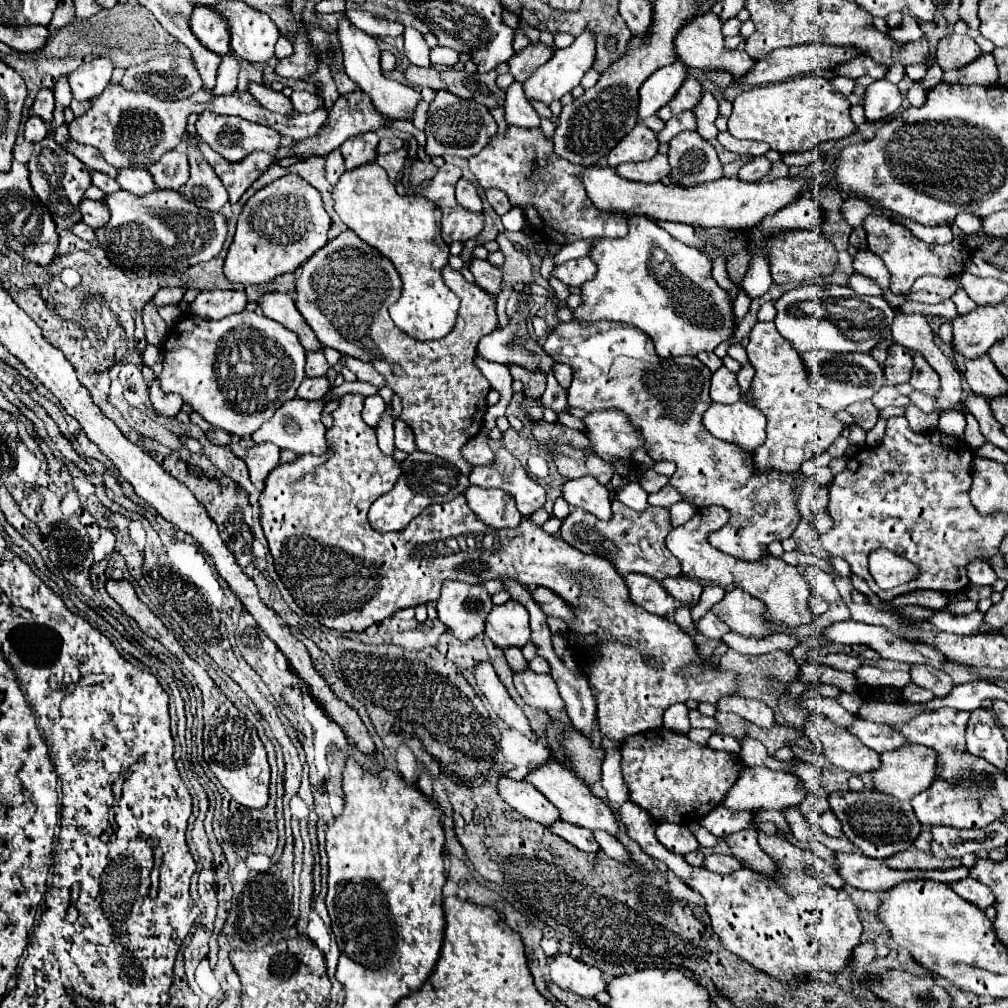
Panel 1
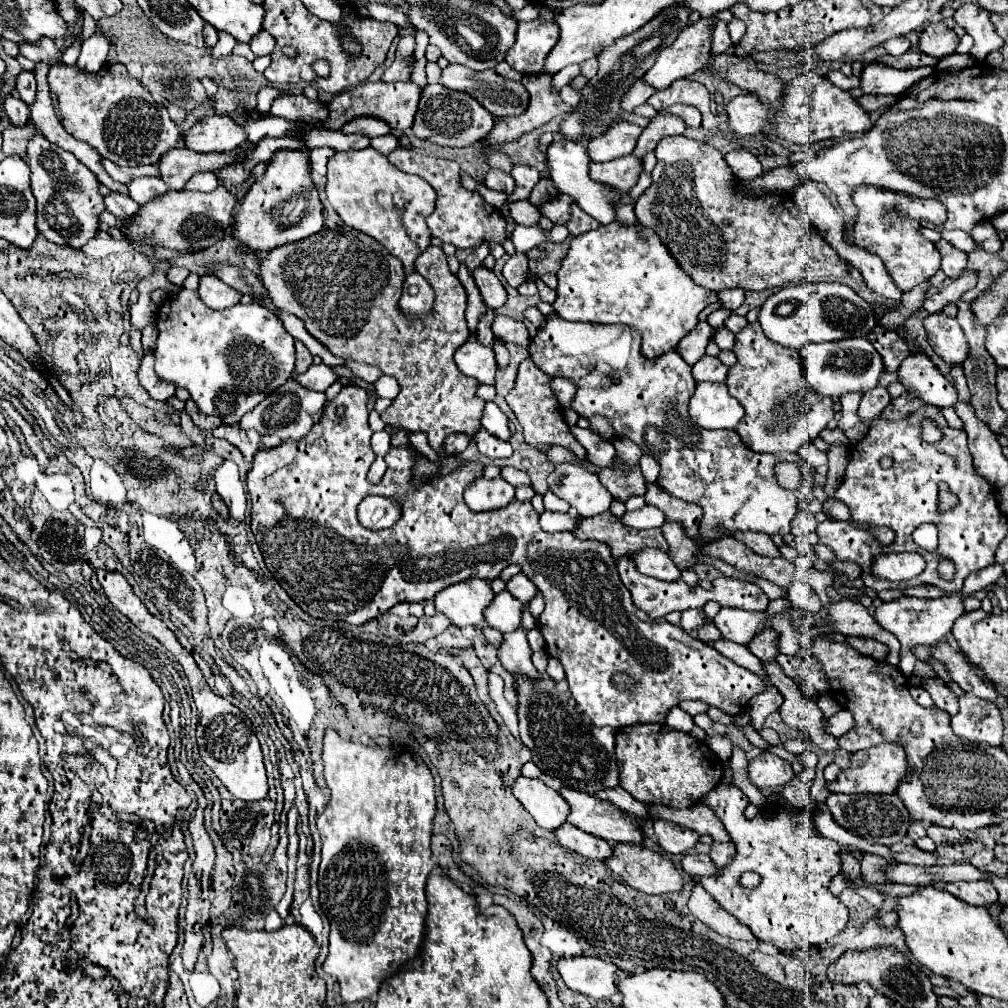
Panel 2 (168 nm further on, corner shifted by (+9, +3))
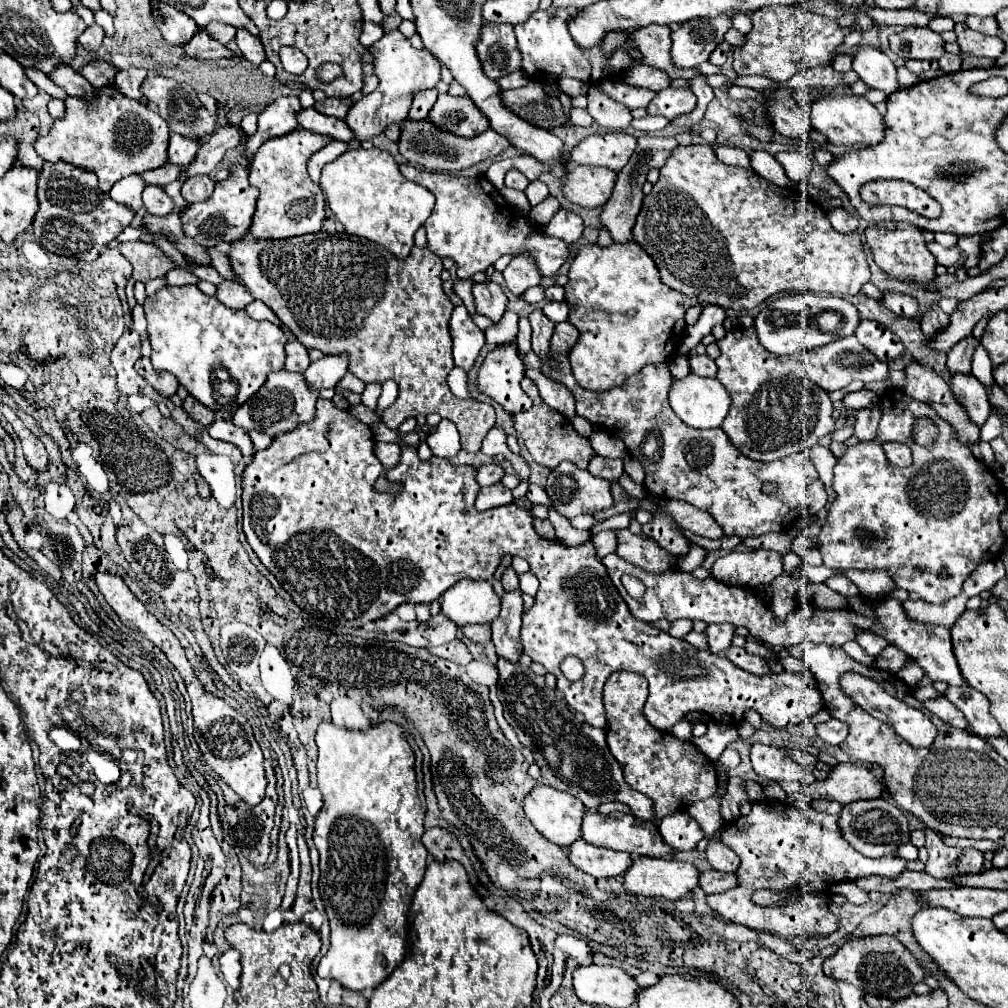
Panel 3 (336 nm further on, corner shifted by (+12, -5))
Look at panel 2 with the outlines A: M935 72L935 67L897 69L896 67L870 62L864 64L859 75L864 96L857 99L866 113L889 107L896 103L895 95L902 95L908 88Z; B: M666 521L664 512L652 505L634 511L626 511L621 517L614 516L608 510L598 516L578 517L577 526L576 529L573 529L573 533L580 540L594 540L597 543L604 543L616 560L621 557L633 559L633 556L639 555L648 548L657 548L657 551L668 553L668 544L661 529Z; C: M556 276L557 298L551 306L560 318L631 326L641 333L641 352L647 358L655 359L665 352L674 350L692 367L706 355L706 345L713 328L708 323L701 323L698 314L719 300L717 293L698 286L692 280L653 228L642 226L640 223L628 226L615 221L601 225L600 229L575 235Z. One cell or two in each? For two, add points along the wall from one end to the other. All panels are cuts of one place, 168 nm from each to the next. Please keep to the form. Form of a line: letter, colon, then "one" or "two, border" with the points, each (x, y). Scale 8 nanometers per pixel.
A: two, border (864, 95), (879, 94), (894, 95)
B: two, border (621, 517), (626, 524), (636, 529), (660, 528)
C: two, border (702, 323), (679, 342), (677, 350)

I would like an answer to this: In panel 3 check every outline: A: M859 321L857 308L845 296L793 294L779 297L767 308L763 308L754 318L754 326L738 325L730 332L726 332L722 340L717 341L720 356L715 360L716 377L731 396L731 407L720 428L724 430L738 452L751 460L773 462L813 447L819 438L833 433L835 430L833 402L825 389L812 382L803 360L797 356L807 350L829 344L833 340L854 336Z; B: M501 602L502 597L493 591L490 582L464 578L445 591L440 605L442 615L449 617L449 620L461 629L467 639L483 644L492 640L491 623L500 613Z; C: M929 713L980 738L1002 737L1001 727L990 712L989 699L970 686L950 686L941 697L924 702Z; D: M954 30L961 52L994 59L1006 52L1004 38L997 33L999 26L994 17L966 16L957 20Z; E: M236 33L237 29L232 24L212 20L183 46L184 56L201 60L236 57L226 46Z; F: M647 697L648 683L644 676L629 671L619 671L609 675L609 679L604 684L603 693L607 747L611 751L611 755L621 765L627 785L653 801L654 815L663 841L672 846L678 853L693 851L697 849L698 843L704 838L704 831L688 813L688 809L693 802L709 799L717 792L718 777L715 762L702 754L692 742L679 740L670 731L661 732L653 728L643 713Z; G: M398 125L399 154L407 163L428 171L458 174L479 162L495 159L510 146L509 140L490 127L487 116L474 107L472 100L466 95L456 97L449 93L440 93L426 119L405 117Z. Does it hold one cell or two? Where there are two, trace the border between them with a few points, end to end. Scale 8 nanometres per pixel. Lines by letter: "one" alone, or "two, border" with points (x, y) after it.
A: two, border (754, 326), (758, 340), (769, 351), (777, 355), (794, 354), (796, 356)
B: two, border (490, 623), (467, 623), (460, 628)
C: two, border (941, 695), (948, 699), (964, 716), (968, 723), (968, 729)
D: two, border (962, 19), (973, 30), (997, 35)
E: two, border (203, 30), (214, 39), (225, 45)
F: two, border (687, 811), (680, 809), (657, 820)
G: two, border (426, 119), (430, 119), (438, 127), (457, 132), (465, 137), (471, 137), (490, 127)

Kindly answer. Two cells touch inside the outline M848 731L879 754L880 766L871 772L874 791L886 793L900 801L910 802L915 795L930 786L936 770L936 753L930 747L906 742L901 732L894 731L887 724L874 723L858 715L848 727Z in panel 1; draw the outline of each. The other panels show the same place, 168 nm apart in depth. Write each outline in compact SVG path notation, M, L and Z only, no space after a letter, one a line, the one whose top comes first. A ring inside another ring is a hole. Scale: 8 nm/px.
M856 715L852 725L848 727L848 731L878 754L884 751L892 751L892 749L901 747L902 743L906 743L901 732L894 731L887 724L874 723L858 717L858 715Z
M902 743L901 747L879 754L880 766L872 771L873 790L883 792L900 801L910 802L915 795L927 789L935 776L936 753L930 747Z

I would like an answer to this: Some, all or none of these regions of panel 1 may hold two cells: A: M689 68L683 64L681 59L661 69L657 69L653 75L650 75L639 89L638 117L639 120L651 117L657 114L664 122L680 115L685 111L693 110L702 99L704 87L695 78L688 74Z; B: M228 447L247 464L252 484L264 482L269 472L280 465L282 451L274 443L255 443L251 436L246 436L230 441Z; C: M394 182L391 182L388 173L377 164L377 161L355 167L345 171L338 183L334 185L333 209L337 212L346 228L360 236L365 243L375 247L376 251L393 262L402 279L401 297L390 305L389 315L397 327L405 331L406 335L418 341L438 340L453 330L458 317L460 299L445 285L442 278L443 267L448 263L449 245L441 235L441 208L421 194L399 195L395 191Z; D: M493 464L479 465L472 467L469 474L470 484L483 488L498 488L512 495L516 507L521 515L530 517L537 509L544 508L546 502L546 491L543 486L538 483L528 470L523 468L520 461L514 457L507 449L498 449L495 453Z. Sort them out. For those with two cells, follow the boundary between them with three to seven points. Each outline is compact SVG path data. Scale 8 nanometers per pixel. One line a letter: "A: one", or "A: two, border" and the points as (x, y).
A: two, border (688, 74), (675, 94), (657, 113)
B: one
C: one
D: one

